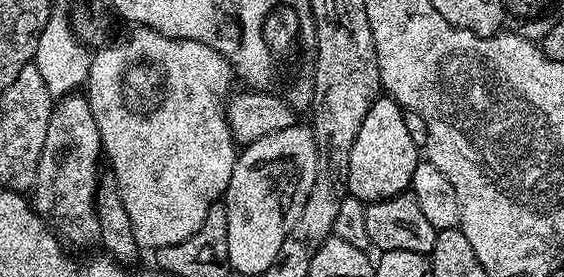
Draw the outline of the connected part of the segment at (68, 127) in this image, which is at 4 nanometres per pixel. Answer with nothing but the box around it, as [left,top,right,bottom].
[33,95,104,245]

